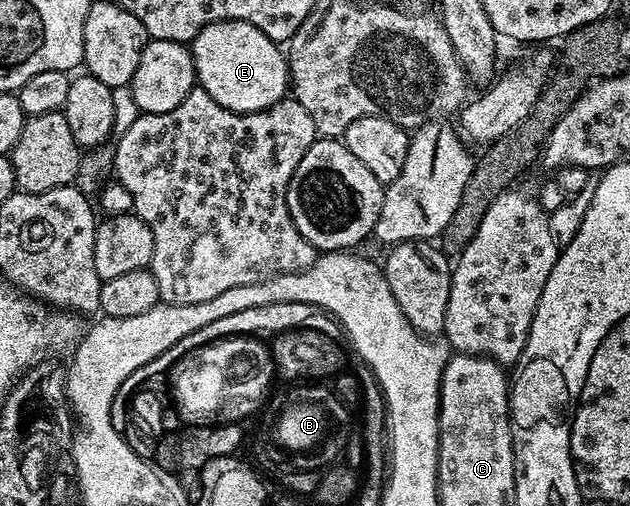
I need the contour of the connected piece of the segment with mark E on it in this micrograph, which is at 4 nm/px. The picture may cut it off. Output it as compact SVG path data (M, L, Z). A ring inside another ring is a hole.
M224 21L208 25L192 40L194 52L194 73L197 86L203 87L224 109L234 111L237 115L247 115L253 111L263 111L280 100L287 98L290 86L290 69L283 48L269 39L256 25L248 21Z

